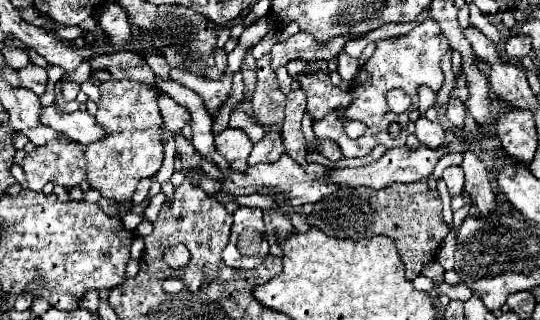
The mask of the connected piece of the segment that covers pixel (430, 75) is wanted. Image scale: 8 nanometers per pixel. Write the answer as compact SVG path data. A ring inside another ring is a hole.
M432 18L424 20L422 24L418 24L412 32L408 32L402 38L380 40L376 52L372 54L372 58L358 72L358 78L356 78L356 84L354 84L356 90L350 90L354 94L352 106L344 110L344 118L358 120L358 122L366 124L364 136L360 136L358 140L348 138L338 112L330 112L324 120L318 120L314 124L314 134L320 140L332 138L340 146L344 156L348 156L348 158L352 158L352 156L368 156L372 152L372 148L378 146L378 144L384 144L386 148L396 148L396 146L406 144L408 114L418 108L418 86L426 84L434 92L438 92L442 88L444 72L440 68L440 60L448 52L448 48L450 48L450 44L448 44L446 36L440 32L440 28L436 26L436 20L432 20ZM392 88L402 88L412 98L412 106L404 114L394 114L386 104L386 92L392 90ZM390 124L400 126L400 134L396 138L390 138L390 134L388 134Z

